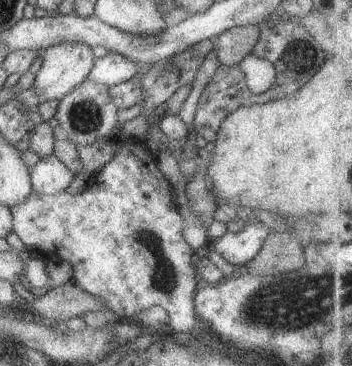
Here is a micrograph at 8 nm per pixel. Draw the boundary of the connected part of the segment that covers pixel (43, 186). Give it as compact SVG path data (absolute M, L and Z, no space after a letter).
M53 153L46 157L40 157L39 161L29 168L32 189L42 195L54 195L64 191L75 176Z

